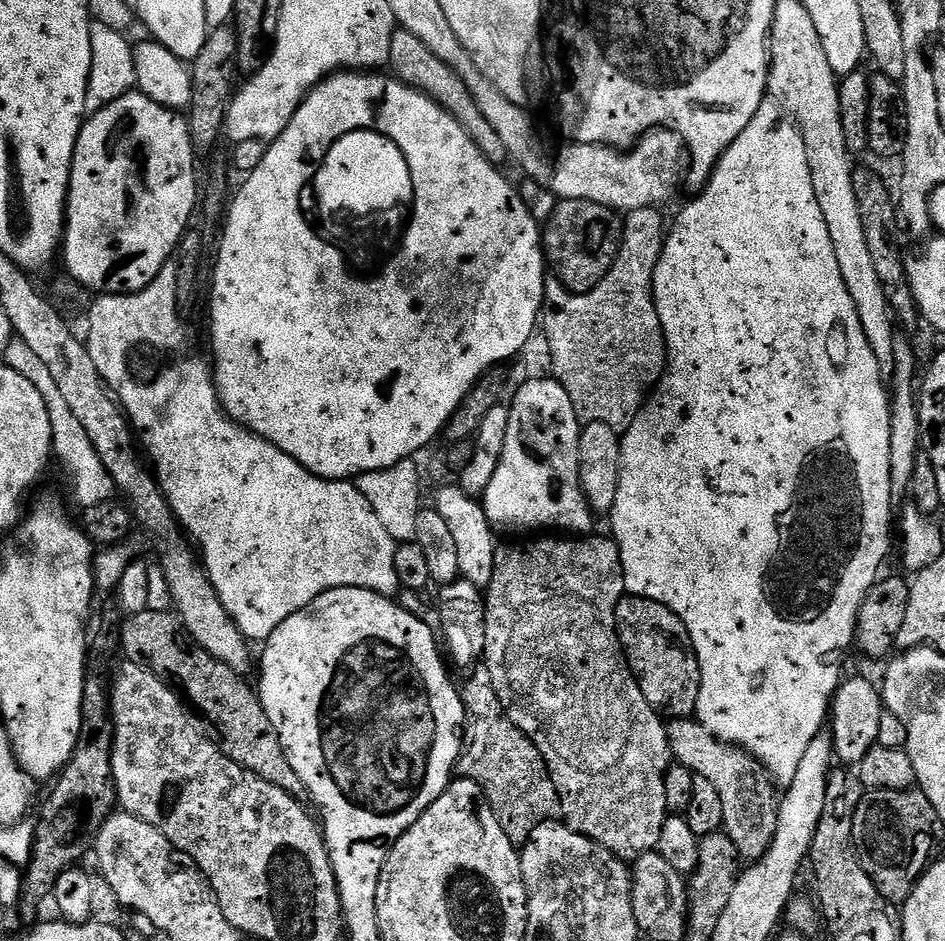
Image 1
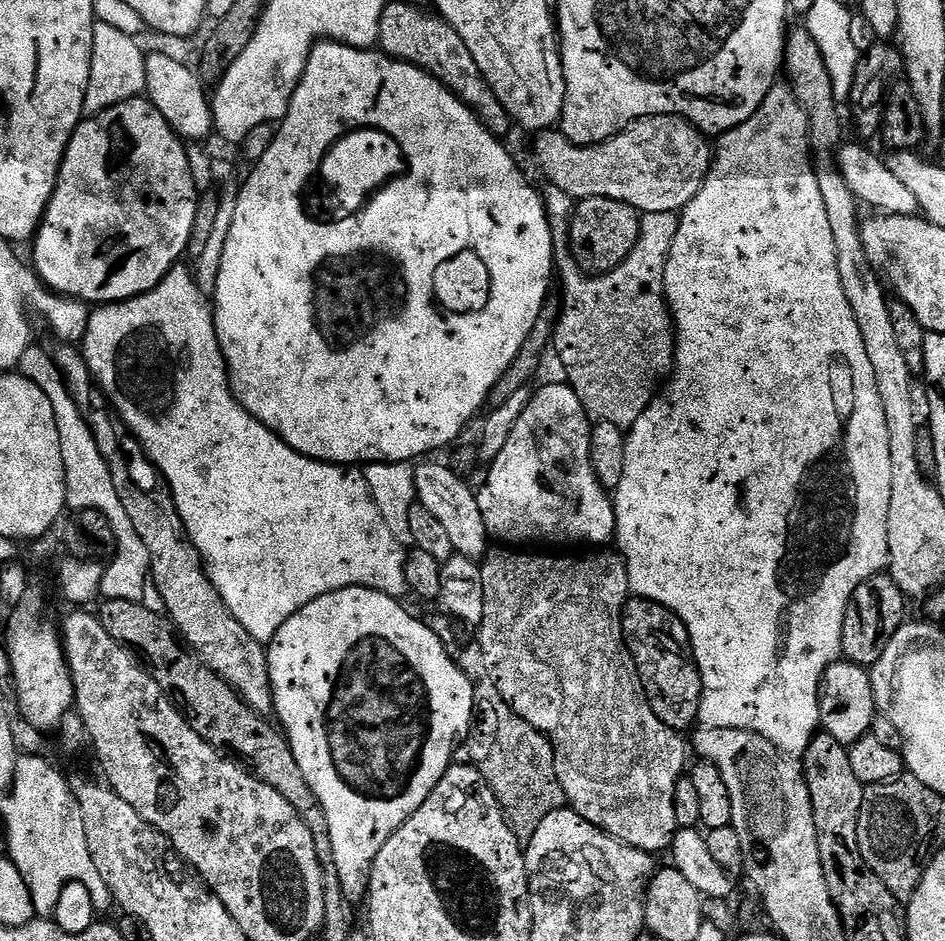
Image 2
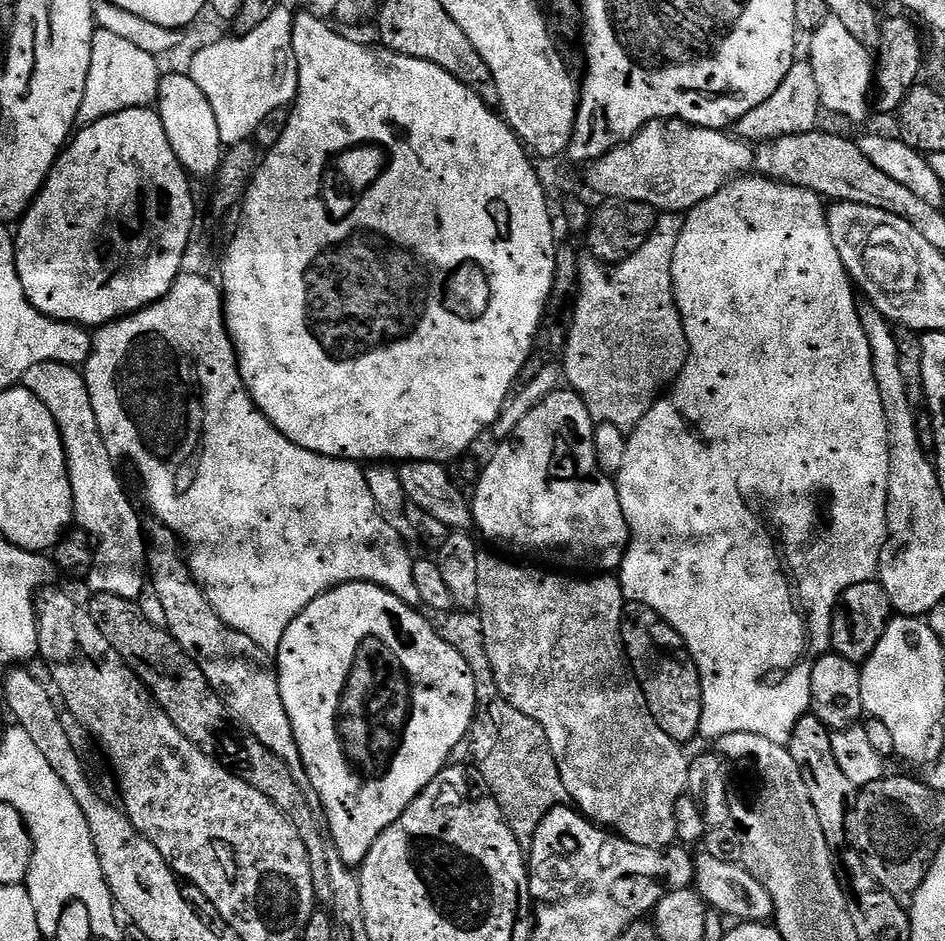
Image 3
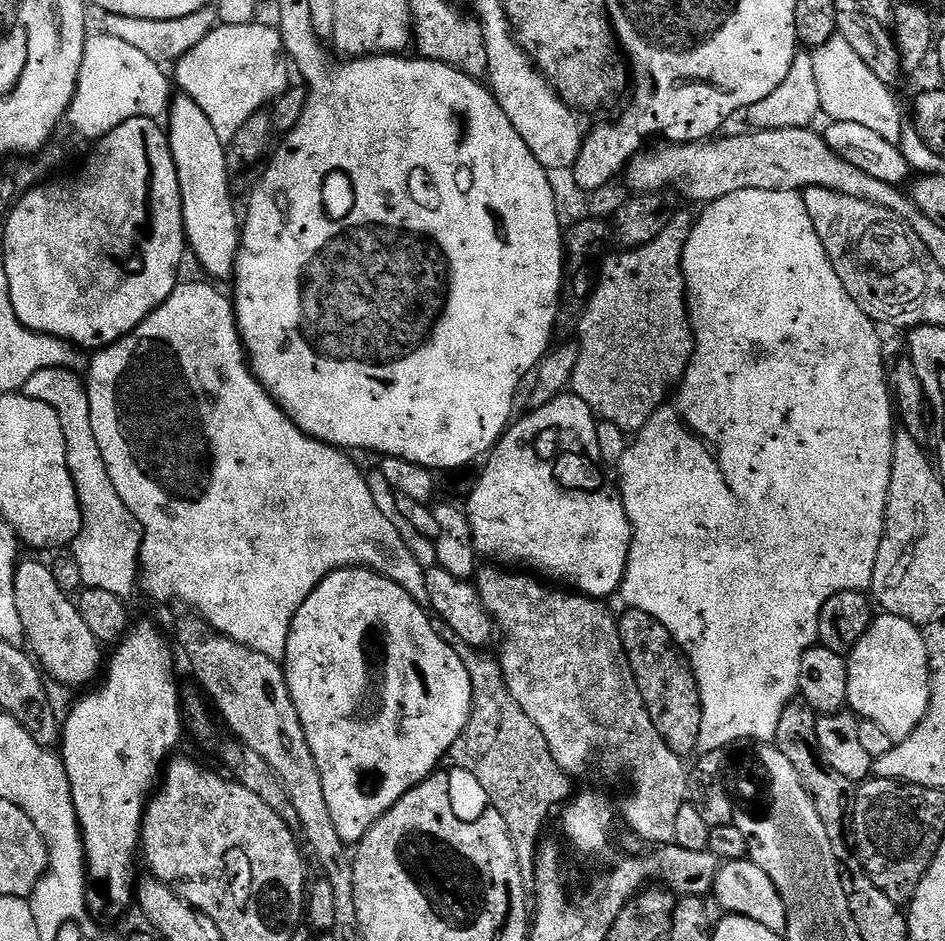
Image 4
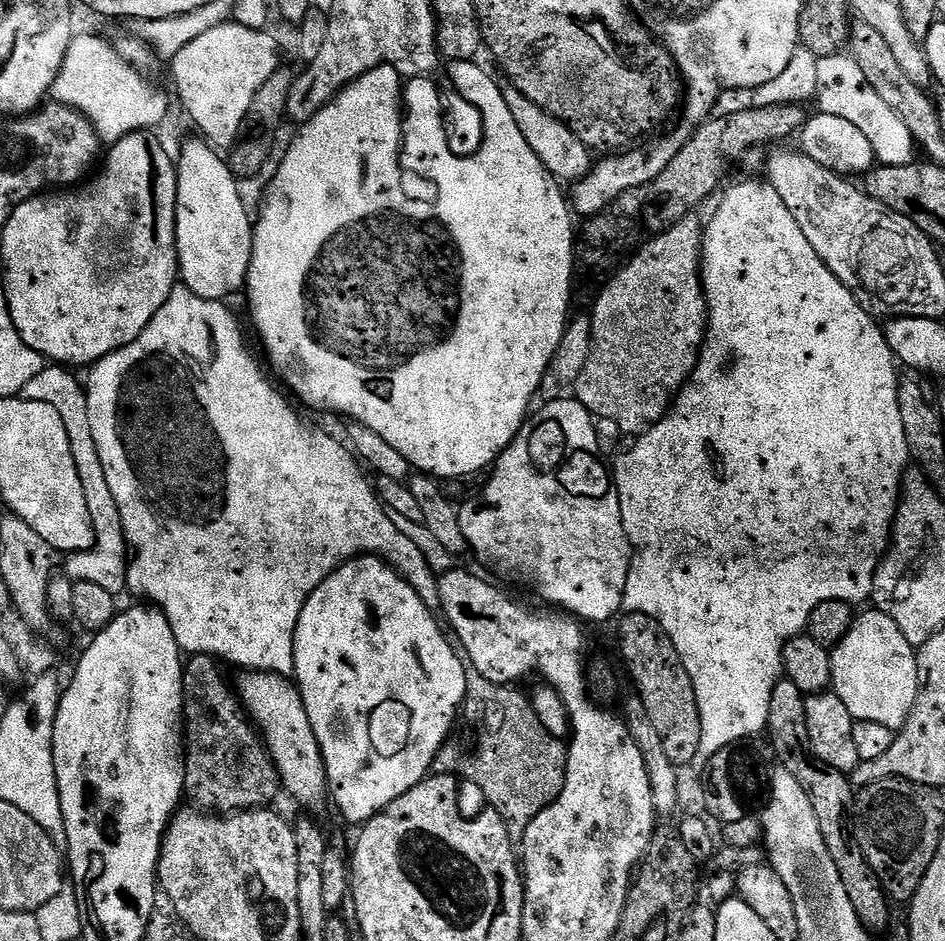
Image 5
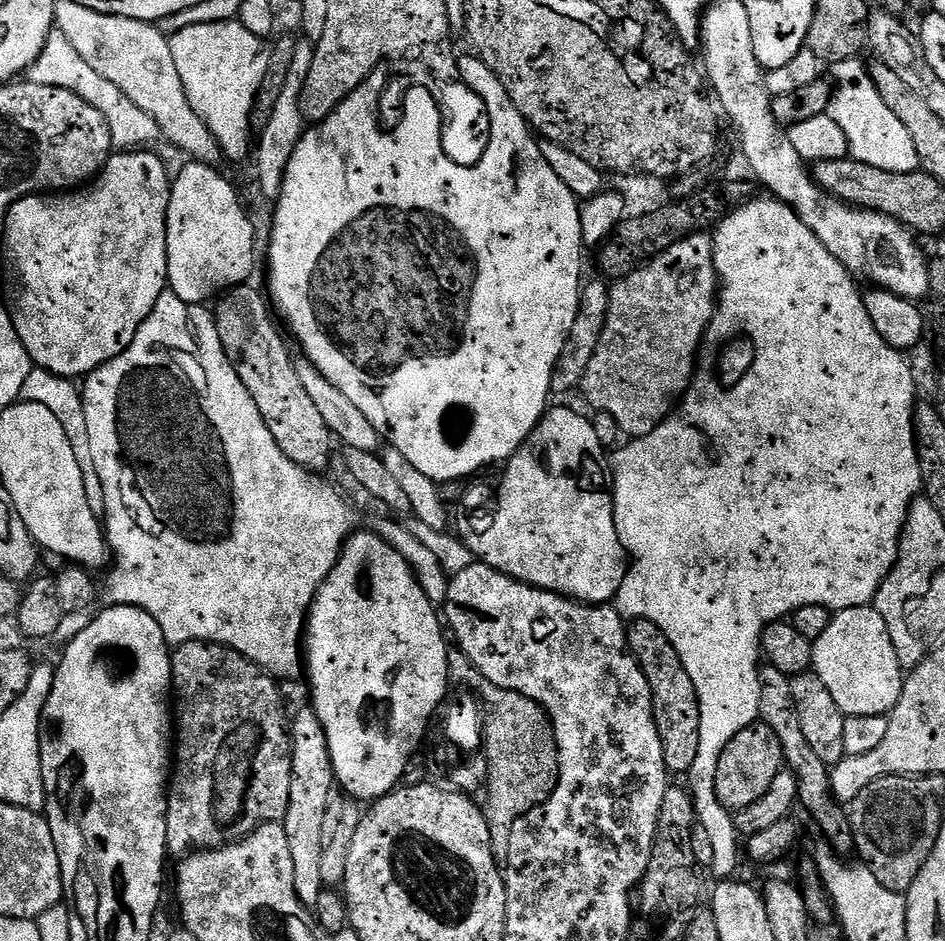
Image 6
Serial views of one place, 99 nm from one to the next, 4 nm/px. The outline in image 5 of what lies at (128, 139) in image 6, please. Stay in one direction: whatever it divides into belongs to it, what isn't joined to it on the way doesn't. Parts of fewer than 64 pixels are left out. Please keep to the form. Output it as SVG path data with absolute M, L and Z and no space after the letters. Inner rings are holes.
M73 35L66 58L52 83L51 99L78 110L96 128L101 145L117 144L135 132L156 130L168 116L168 100L147 80L145 73L132 67L115 47L98 36Z

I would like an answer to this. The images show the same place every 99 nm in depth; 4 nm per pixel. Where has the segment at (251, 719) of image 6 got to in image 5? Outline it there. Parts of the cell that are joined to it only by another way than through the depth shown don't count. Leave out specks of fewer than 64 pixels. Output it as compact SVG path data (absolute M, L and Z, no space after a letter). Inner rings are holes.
M193 655L184 666L184 796L187 797L197 809L203 810L209 814L235 814L237 812L247 812L249 810L260 810L268 804L276 795L281 795L280 775L274 766L272 756L268 753L268 748L259 734L255 724L248 719L248 713L245 712L240 700L236 697L233 685L230 680L224 677L224 672L211 656Z

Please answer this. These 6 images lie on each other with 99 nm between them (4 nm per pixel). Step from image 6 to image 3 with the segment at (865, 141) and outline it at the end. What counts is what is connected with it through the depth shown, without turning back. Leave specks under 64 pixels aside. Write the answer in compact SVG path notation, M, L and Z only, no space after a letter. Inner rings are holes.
M829 16L822 26L818 26L816 32L811 33L808 44L808 56L812 59L810 63L810 75L818 81L818 94L820 102L825 113L833 112L836 116L845 116L848 120L864 120L870 112L870 93L874 88L874 56L858 38L850 35L850 30L838 18Z

